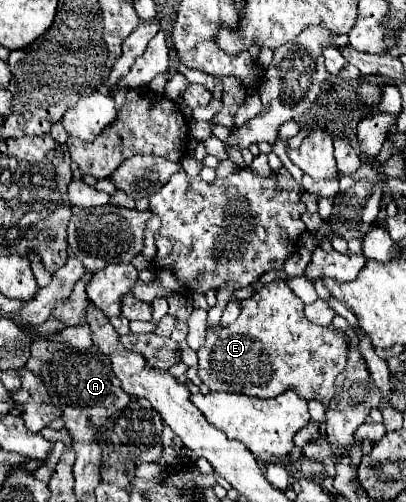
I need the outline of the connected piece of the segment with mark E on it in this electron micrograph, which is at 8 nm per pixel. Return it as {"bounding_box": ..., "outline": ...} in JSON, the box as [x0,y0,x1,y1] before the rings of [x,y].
{"bounding_box":[198,279,350,405],"outline":[[[277,279],[244,301],[242,315],[234,323],[226,327],[212,325],[206,329],[206,343],[198,349],[198,377],[210,387],[210,391],[232,391],[270,399],[286,389],[294,389],[306,401],[318,399],[328,405],[334,395],[334,379],[346,367],[348,347],[350,339],[342,329],[336,329],[334,325],[318,329],[318,325],[308,321],[304,315],[304,303],[282,279]]]}

